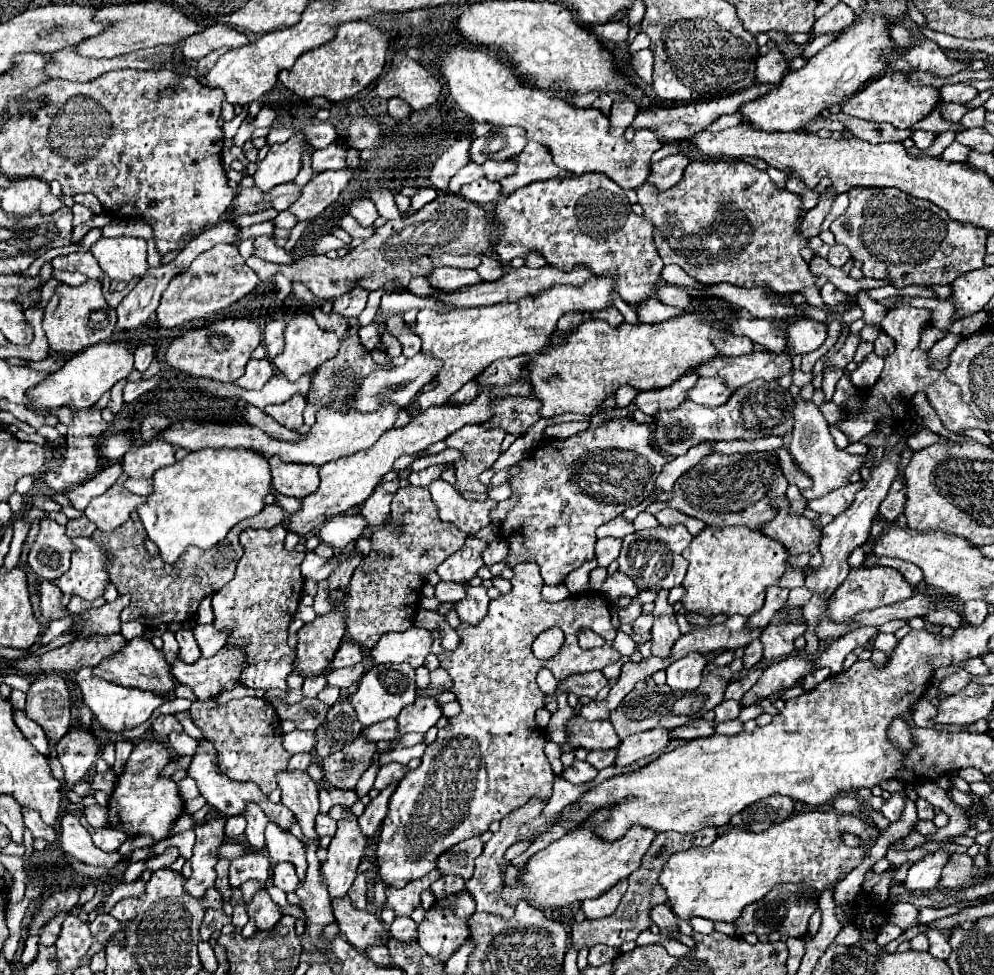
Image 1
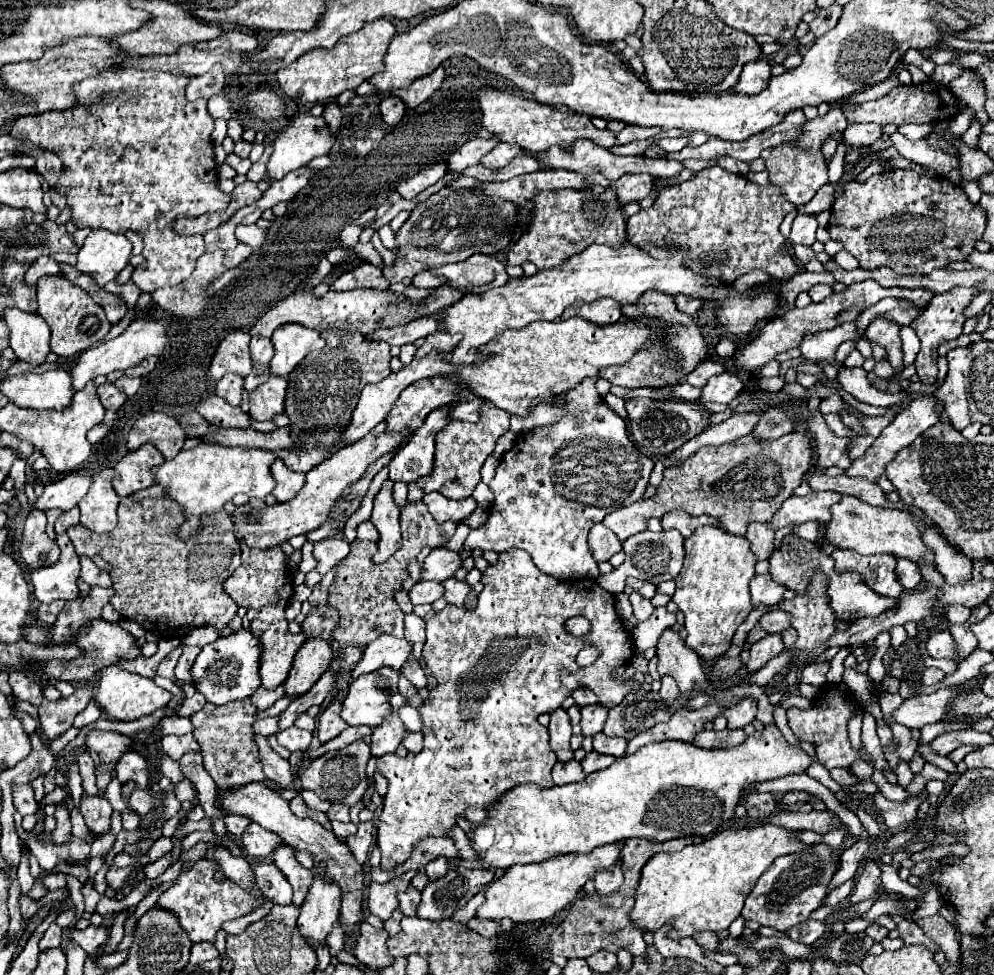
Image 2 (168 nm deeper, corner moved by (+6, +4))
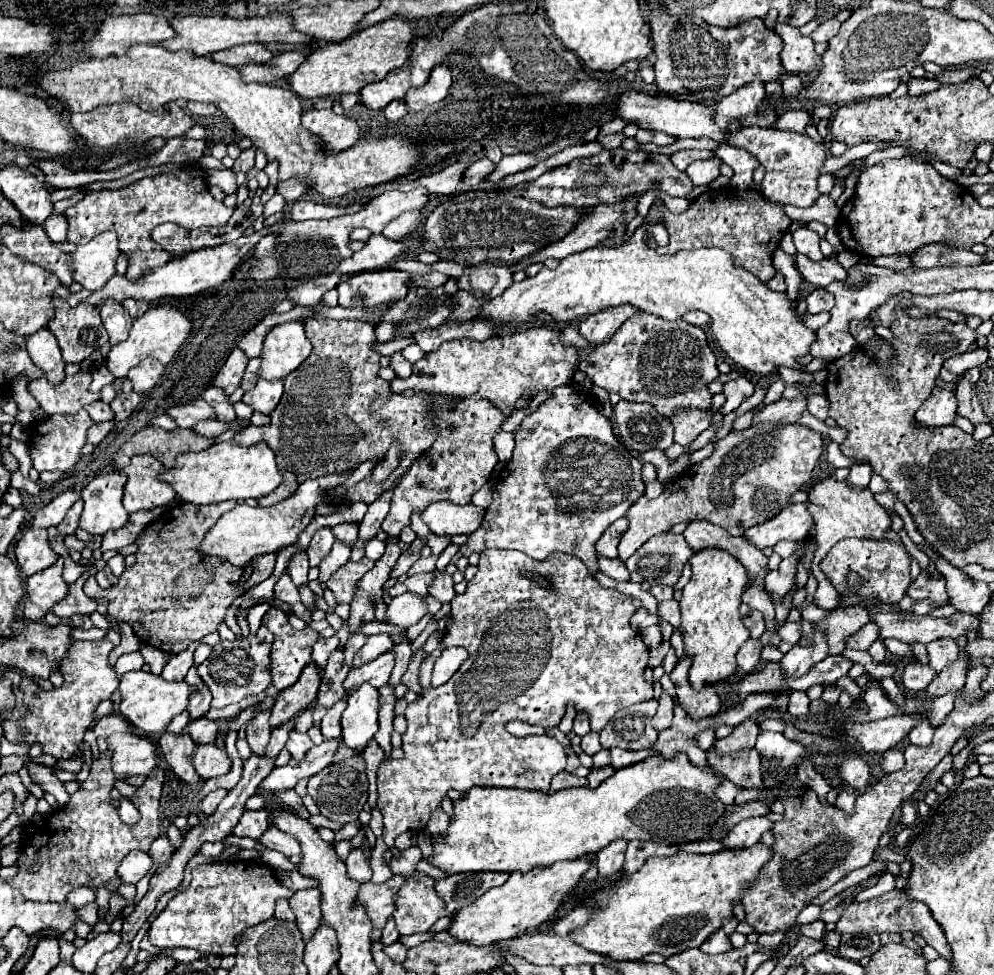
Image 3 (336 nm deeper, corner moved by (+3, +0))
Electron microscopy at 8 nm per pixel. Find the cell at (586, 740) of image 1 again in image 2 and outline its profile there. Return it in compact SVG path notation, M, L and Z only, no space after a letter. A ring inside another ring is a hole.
M598 733L594 737L594 751L602 753L602 755L624 757L626 747L628 747L628 741L624 737L604 737L604 733Z

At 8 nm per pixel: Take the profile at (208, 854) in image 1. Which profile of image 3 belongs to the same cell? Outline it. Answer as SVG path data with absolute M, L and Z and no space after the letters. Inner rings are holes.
M235 861L235 863L225 863L225 865L217 865L217 863L199 865L193 869L193 879L191 879L189 889L179 893L177 897L173 897L165 905L165 909L155 917L155 921L151 923L151 929L149 929L149 939L159 949L189 947L189 949L195 949L199 953L213 953L219 957L235 955L237 953L237 949L233 945L235 935L251 925L257 925L265 919L273 917L275 901L279 897L289 899L291 893L293 893L293 889L283 887L277 881L275 871L269 865L263 865L257 861Z

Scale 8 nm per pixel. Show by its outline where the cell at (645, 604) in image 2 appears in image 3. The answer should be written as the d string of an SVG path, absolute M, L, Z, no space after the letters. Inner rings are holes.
M651 625L651 627L645 627L645 629L641 631L641 637L643 637L643 643L645 643L649 649L657 649L657 645L663 641L659 625Z

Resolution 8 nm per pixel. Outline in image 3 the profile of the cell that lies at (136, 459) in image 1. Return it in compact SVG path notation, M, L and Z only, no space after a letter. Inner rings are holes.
M153 455L133 457L131 463L121 469L121 473L127 477L123 505L129 513L167 505L175 497L171 485L161 479L165 467Z

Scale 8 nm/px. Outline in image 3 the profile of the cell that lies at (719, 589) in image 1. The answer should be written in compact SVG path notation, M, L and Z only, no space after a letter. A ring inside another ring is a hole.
M703 549L691 557L691 579L683 589L679 601L685 653L693 657L689 669L689 683L701 689L705 683L721 681L735 673L735 653L749 639L749 629L739 615L741 597L747 591L747 569L723 549Z

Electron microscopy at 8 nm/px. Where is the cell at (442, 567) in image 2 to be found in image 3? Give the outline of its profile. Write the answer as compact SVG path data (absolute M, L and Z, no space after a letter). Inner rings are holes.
M421 573L421 575L407 577L405 581L395 583L395 585L389 589L389 595L395 597L395 595L407 593L407 591L413 591L413 593L419 593L419 595L427 595L427 589L429 589L433 577L435 577L435 573Z

